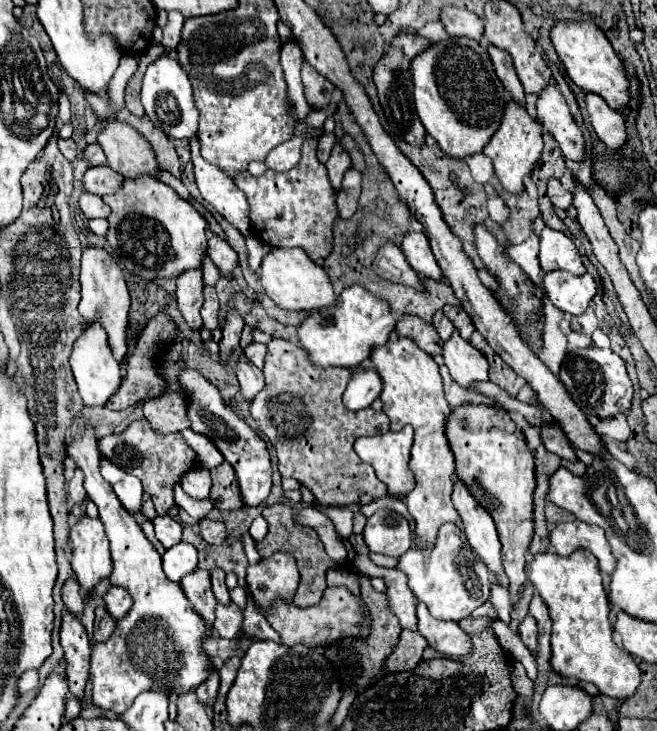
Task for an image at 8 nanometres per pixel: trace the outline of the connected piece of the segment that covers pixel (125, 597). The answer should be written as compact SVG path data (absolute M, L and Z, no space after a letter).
M110 587L108 593L104 595L104 601L106 601L106 609L116 621L122 619L126 611L132 607L132 597L122 587Z

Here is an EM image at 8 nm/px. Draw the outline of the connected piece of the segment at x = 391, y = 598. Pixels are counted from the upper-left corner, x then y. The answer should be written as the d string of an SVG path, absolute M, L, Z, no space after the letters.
M356 555L353 565L372 577L382 577L386 583L386 597L390 611L398 617L404 629L416 629L416 599L406 585L406 577L398 569L379 567L370 561L368 555Z

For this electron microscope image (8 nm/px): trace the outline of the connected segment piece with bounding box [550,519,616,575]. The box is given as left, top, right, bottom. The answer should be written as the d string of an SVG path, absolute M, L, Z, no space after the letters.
M578 519L556 523L550 531L550 547L558 555L570 555L574 549L588 549L598 559L600 571L608 575L616 565L610 545L604 537L604 529Z

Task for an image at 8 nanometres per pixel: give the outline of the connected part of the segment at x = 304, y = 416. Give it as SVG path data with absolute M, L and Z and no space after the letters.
M282 339L268 343L264 377L266 377L266 387L252 401L250 413L256 419L258 429L274 445L278 453L278 471L282 477L294 477L296 481L306 485L314 493L316 501L322 505L346 507L346 505L356 505L362 495L370 495L378 499L388 493L386 485L374 475L374 469L368 463L360 461L360 457L356 455L354 441L358 437L386 433L390 421L382 411L372 411L372 409L348 411L342 405L342 393L352 379L350 369L314 369L298 345Z

